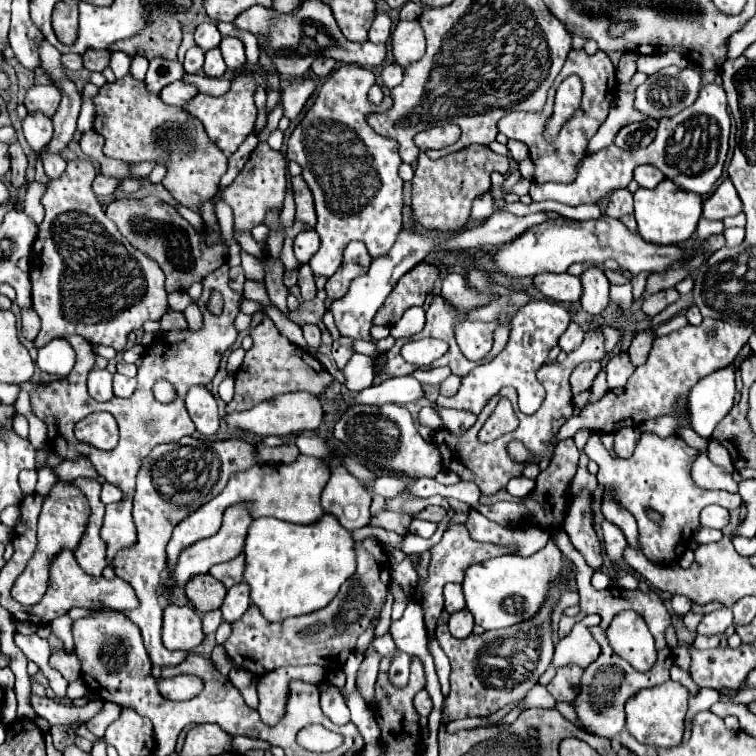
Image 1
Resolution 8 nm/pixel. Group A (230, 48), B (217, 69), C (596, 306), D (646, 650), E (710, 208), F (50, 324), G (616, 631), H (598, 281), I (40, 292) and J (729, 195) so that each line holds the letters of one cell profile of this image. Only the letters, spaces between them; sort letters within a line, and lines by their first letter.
A
B
C H
D G
E J
F I

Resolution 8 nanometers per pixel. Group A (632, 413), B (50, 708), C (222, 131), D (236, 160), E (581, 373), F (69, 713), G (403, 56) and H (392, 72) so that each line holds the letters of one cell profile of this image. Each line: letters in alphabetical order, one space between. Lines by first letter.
A
B F
C
D
E
G
H

